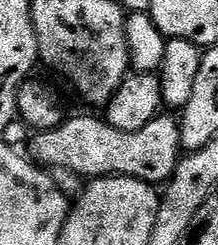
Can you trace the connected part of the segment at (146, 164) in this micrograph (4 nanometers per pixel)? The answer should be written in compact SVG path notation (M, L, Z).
M161 113L145 129L137 133L125 133L113 129L106 118L94 119L91 115L79 115L76 119L64 118L58 127L40 130L29 139L29 155L44 169L60 167L73 169L73 173L88 180L106 179L108 175L133 177L152 185L163 185L170 180L179 167L183 142L179 132L180 120L171 113Z

